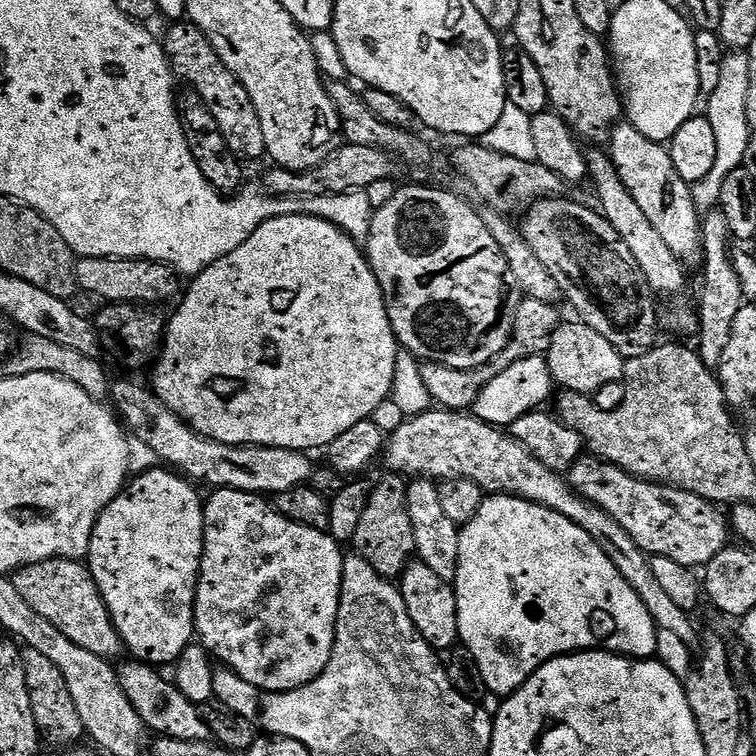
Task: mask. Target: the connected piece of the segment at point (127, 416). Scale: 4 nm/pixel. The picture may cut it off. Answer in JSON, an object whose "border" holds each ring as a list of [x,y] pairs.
{"border":[[[113,379],[110,384],[111,400],[111,407],[122,421],[123,427],[135,439],[146,442],[146,446],[154,450],[157,461],[183,474],[197,485],[209,484],[209,489],[212,490],[233,488],[255,492],[265,498],[275,498],[279,492],[294,490],[311,481],[314,463],[312,464],[313,457],[309,453],[253,444],[230,446],[226,442],[206,438],[194,431],[182,418],[178,418],[174,410],[166,407],[151,387],[144,385],[143,388],[136,380]]]}

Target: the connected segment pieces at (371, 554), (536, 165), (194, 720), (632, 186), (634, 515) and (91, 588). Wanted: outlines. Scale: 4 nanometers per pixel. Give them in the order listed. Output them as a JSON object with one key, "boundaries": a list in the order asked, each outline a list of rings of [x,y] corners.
{"boundaries":[[[[384,474],[380,481],[372,484],[370,502],[366,502],[366,510],[358,525],[358,534],[350,542],[355,555],[366,558],[378,574],[389,578],[399,578],[404,569],[412,563],[416,556],[414,542],[414,526],[410,523],[410,510],[406,506],[406,494],[409,481],[399,474]]],[[[464,142],[452,156],[452,164],[468,179],[468,184],[484,199],[483,203],[497,212],[519,213],[532,207],[535,200],[547,200],[561,195],[566,184],[553,170],[536,160],[510,158],[501,152],[490,150],[484,142]]],[[[128,658],[124,665],[116,668],[116,677],[122,686],[122,694],[126,694],[126,698],[130,698],[130,706],[138,710],[145,729],[149,733],[156,732],[157,737],[168,736],[172,740],[211,741],[212,731],[208,729],[208,724],[204,721],[203,711],[197,704],[190,702],[186,694],[182,694],[179,684],[169,677],[168,681],[166,677],[159,676],[156,672],[159,671],[153,665],[135,658]]],[[[621,122],[612,129],[610,155],[618,170],[618,178],[626,182],[626,190],[634,194],[634,202],[650,218],[654,230],[674,250],[676,257],[686,266],[699,265],[704,259],[700,244],[701,213],[696,207],[690,184],[674,168],[669,149],[661,141],[646,138],[635,126]]],[[[591,454],[581,455],[568,469],[566,479],[586,502],[606,510],[606,514],[610,514],[610,518],[614,518],[614,522],[618,522],[618,526],[622,526],[649,557],[674,558],[674,562],[682,562],[682,566],[700,570],[723,548],[729,547],[729,517],[725,513],[723,516],[717,505],[703,500],[698,494],[673,488],[671,484],[640,480]]],[[[43,560],[37,564],[28,564],[20,568],[11,582],[22,594],[30,610],[35,610],[50,622],[50,626],[58,626],[74,646],[82,646],[82,650],[90,650],[90,654],[98,654],[98,658],[109,662],[115,661],[119,652],[125,651],[122,638],[110,618],[110,610],[90,574],[87,563],[78,560]]]]}

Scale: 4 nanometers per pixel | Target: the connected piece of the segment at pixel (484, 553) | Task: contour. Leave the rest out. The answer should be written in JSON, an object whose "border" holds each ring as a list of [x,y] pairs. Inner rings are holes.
{"border":[[[489,495],[482,502],[482,506],[478,506],[478,514],[474,514],[472,521],[460,528],[458,570],[456,571],[454,587],[456,589],[456,605],[458,606],[459,643],[470,650],[474,662],[478,662],[478,670],[482,670],[484,688],[497,698],[511,696],[545,662],[553,660],[555,656],[566,656],[570,652],[603,650],[633,658],[655,657],[658,629],[654,618],[650,614],[650,610],[646,610],[642,598],[638,598],[634,586],[630,586],[630,582],[626,582],[626,578],[622,578],[622,574],[618,574],[618,566],[614,566],[614,562],[610,562],[610,558],[604,553],[602,546],[598,546],[598,542],[594,542],[594,538],[590,538],[590,534],[586,534],[586,530],[582,530],[582,526],[570,522],[570,518],[566,518],[541,504],[524,500],[521,496]]]}

